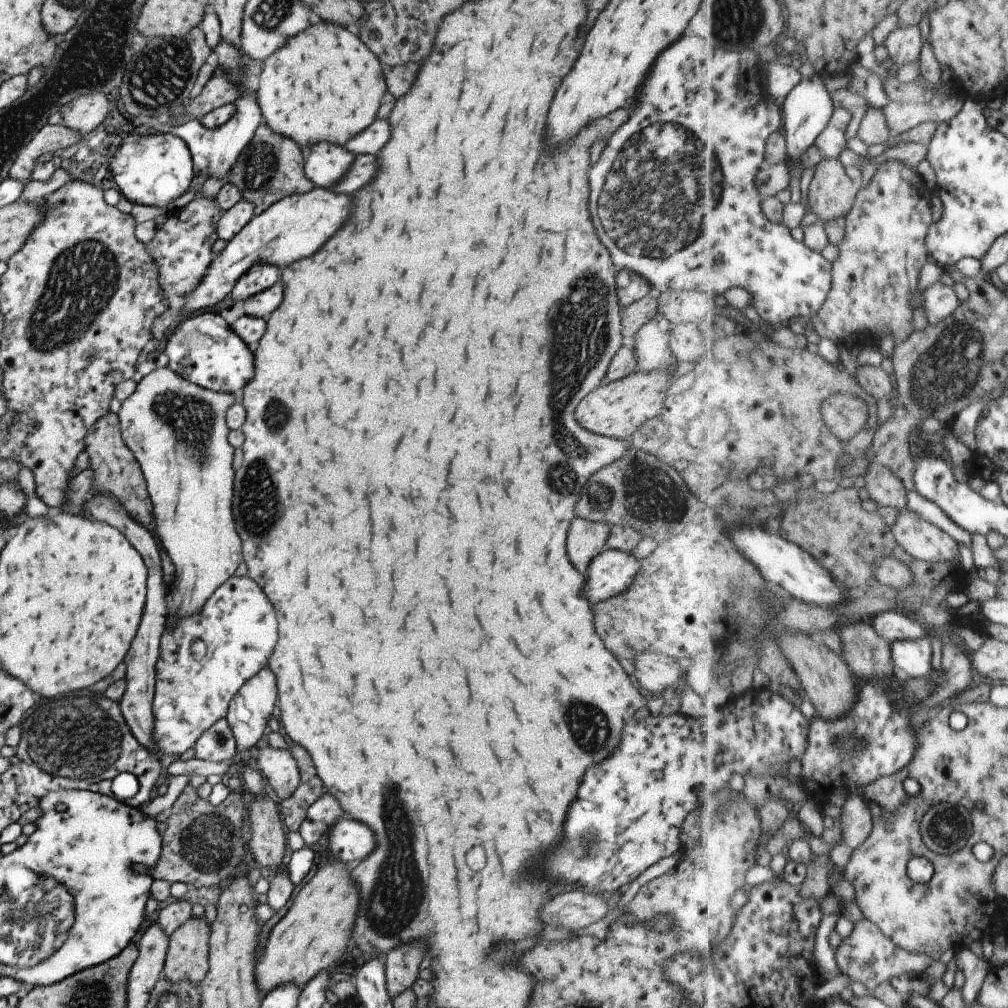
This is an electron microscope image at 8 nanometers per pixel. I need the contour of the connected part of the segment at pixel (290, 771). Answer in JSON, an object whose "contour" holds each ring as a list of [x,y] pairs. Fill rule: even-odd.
{"contour":[[[271,746],[262,748],[256,769],[268,779],[282,800],[291,797],[300,784],[299,768],[289,750],[278,750]]]}

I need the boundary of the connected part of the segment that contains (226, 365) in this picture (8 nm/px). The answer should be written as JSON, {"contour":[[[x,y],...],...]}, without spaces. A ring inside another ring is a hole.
{"contour":[[[204,312],[186,318],[170,334],[161,351],[168,356],[167,366],[178,376],[211,391],[234,393],[254,376],[254,356],[250,348],[220,313]]]}

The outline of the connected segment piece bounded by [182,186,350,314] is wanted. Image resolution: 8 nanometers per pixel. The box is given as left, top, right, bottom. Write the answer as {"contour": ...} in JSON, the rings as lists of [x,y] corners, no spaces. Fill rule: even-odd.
{"contour":[[[315,186],[310,192],[285,196],[260,215],[253,216],[252,220],[229,240],[225,249],[212,259],[201,283],[191,293],[182,297],[185,298],[183,314],[212,308],[212,305],[222,302],[232,292],[240,276],[255,264],[274,264],[284,268],[300,258],[318,252],[320,246],[328,240],[328,236],[332,236],[346,222],[348,216],[350,196],[334,194],[322,187]]]}

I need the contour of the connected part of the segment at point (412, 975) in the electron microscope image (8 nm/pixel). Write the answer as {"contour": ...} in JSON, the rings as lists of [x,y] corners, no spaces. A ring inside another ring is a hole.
{"contour":[[[422,942],[404,944],[394,948],[388,956],[387,962],[387,987],[389,995],[394,998],[397,994],[411,988],[418,978],[420,962],[426,956],[426,946]]]}

